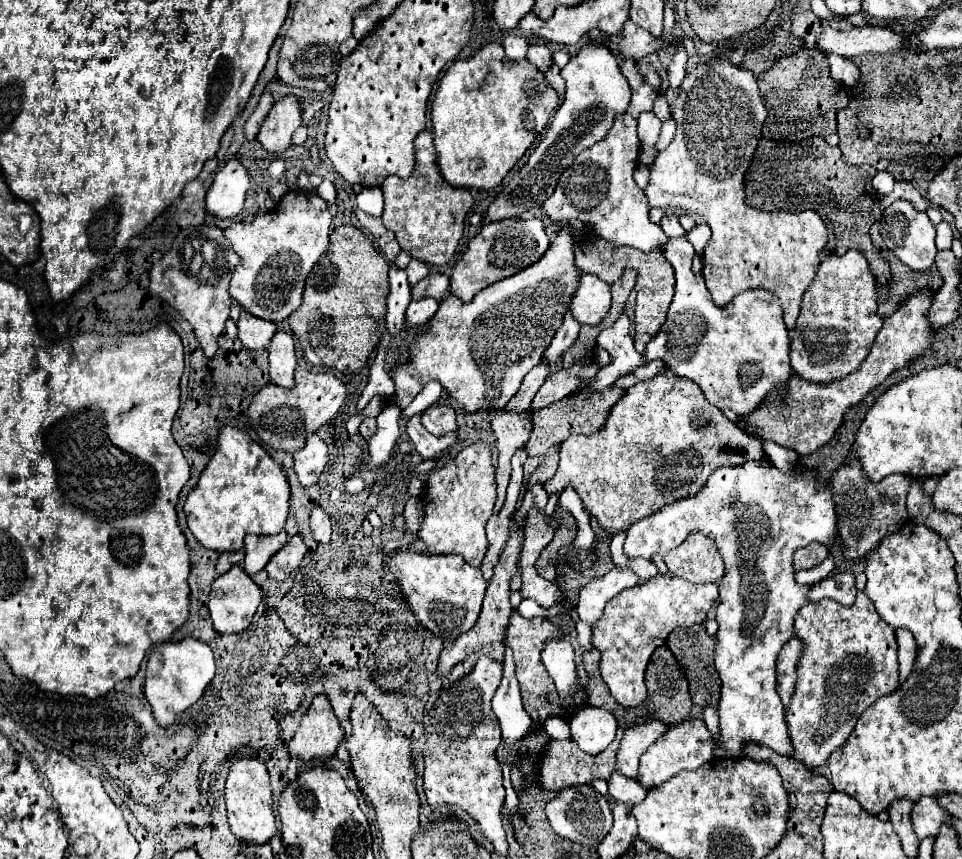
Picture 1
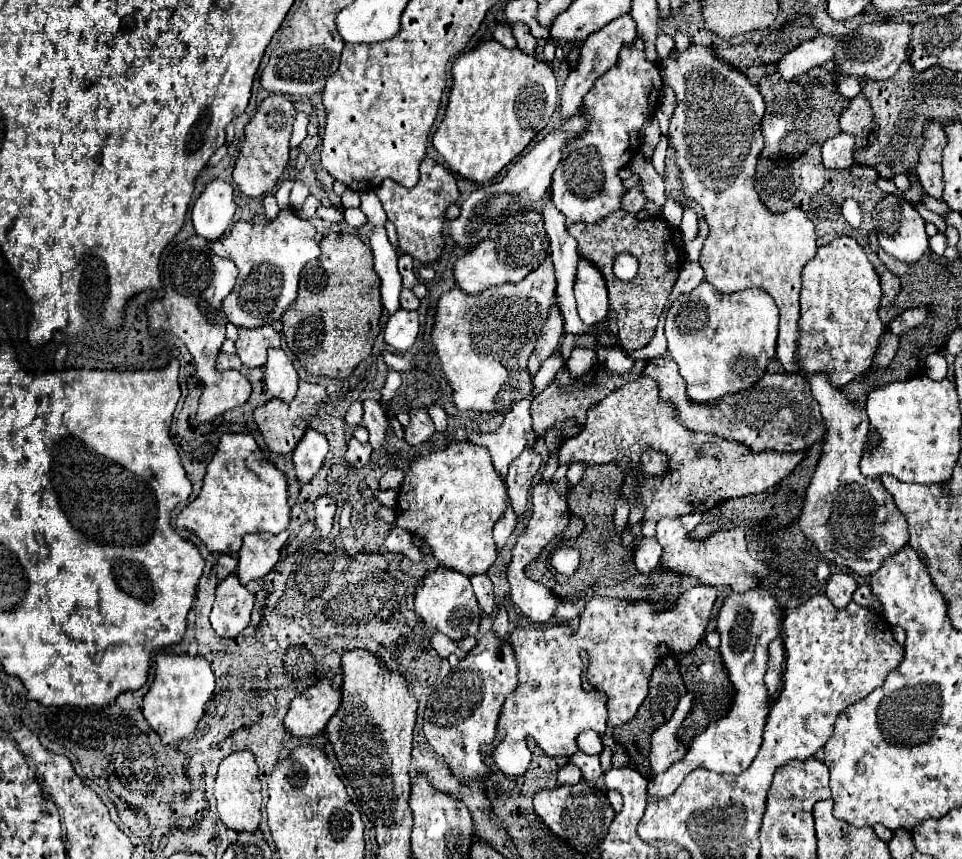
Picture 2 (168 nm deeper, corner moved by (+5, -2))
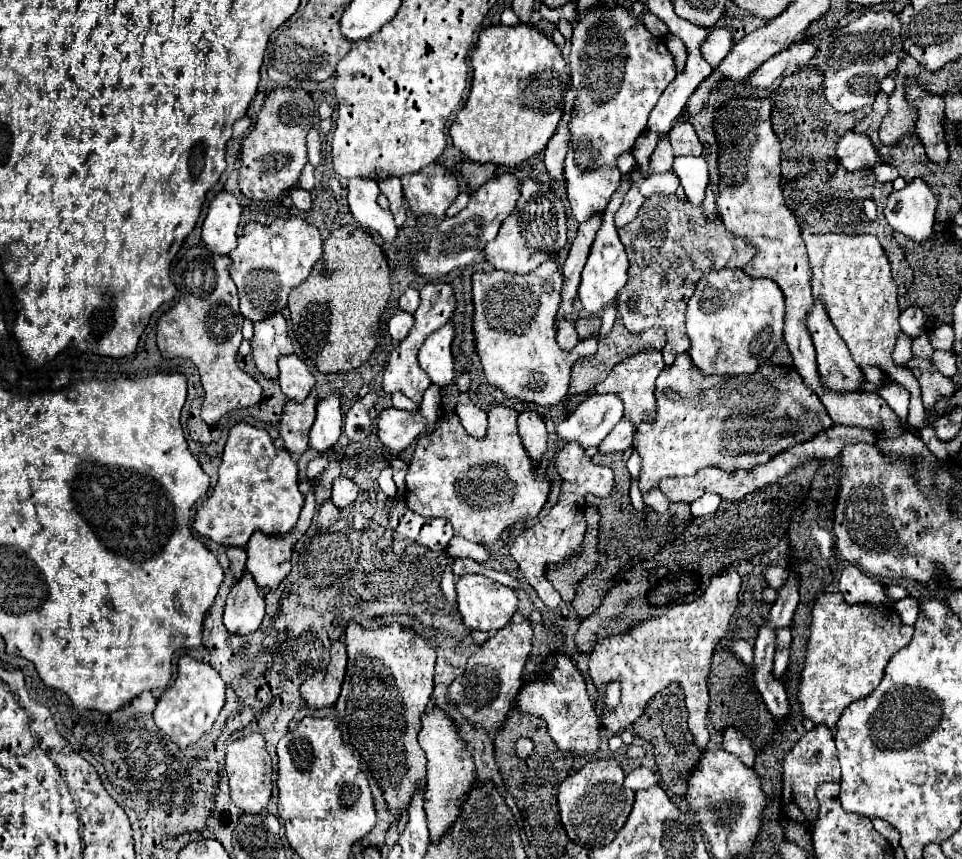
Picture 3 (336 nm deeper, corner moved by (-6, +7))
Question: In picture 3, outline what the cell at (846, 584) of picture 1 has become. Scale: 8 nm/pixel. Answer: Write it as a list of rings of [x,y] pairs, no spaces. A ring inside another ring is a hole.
[[[846,566],[840,576],[840,592],[848,604],[870,602],[870,604],[890,604],[890,598],[884,594],[884,586],[862,572],[858,566]]]

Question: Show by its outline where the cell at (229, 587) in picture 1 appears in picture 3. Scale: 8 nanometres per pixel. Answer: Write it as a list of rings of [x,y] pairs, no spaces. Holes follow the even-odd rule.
[[[244,572],[226,598],[224,626],[230,634],[244,636],[258,630],[262,618],[264,618],[264,596],[254,578],[248,572]]]

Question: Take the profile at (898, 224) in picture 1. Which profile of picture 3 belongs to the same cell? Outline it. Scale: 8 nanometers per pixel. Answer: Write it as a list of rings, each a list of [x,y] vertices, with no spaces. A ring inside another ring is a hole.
[[[914,180],[886,200],[888,224],[914,242],[926,242],[934,234],[936,198],[926,182]]]

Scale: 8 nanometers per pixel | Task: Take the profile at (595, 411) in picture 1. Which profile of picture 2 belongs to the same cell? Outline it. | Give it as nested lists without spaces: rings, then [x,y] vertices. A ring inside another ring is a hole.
[[[639,359],[639,361],[635,361],[631,373],[627,373],[627,375],[615,375],[615,373],[607,373],[607,369],[603,369],[603,365],[597,363],[587,375],[575,379],[573,385],[569,385],[569,387],[561,387],[555,381],[551,381],[547,385],[547,389],[543,389],[531,401],[531,417],[533,417],[533,429],[535,429],[537,437],[543,437],[549,427],[553,427],[555,423],[561,423],[565,419],[575,419],[579,425],[585,425],[587,409],[593,407],[597,401],[601,401],[601,397],[607,397],[607,393],[611,393],[613,389],[621,387],[623,383],[635,381],[643,373],[645,365],[647,365],[647,359]]]

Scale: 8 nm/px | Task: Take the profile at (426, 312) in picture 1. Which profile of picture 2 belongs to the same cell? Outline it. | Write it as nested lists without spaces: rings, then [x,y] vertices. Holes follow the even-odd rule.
[[[405,309],[395,311],[387,319],[383,333],[387,345],[395,347],[397,351],[407,351],[415,343],[415,337],[419,333],[417,311],[405,311]]]

